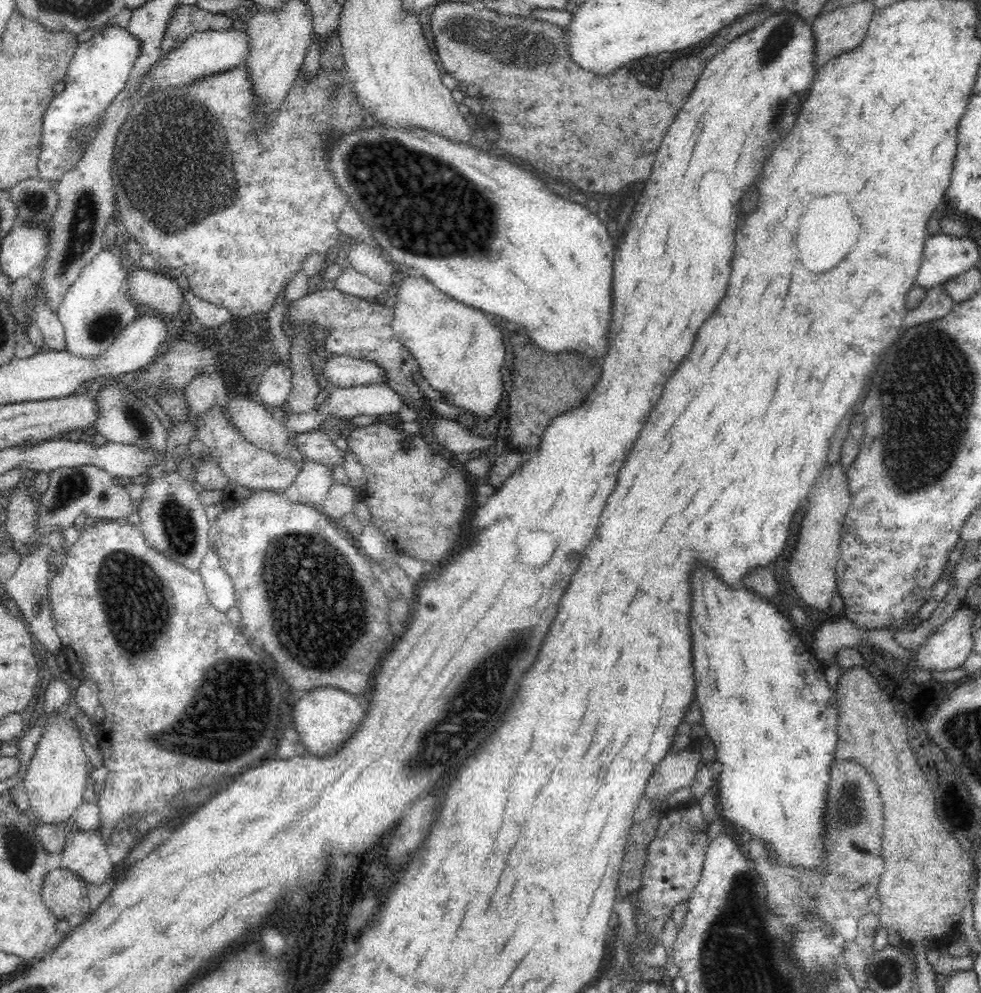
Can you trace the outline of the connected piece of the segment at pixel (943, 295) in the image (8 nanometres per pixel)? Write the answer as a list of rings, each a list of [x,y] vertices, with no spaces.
[[[936,285],[927,290],[926,298],[920,302],[917,308],[904,316],[902,328],[910,328],[910,326],[916,326],[922,322],[928,323],[939,320],[947,316],[954,306],[955,303],[950,299],[950,295],[944,291],[944,287]]]

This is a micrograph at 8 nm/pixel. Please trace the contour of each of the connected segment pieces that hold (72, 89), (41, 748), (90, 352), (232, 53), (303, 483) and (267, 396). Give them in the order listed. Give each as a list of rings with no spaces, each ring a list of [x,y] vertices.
[[[112,24],[101,34],[80,43],[64,74],[64,91],[50,101],[42,116],[38,178],[54,184],[73,170],[89,147],[93,128],[98,128],[105,110],[118,98],[129,79],[131,68],[140,54],[140,43],[127,29]]]
[[[64,712],[54,713],[47,720],[22,781],[31,803],[31,814],[40,823],[63,825],[66,831],[73,826],[72,821],[78,808],[85,803],[84,793],[90,782],[91,766],[82,746],[76,727],[70,725],[70,717]]]
[[[105,245],[92,262],[85,266],[57,309],[65,333],[64,352],[83,360],[98,360],[106,354],[118,334],[135,320],[139,307],[129,300],[124,283],[126,270],[121,264],[120,254],[112,252],[110,245]]]
[[[230,28],[227,31],[206,31],[190,35],[178,48],[170,51],[157,62],[151,73],[142,83],[144,93],[153,92],[155,89],[164,89],[166,86],[186,86],[204,76],[218,74],[224,70],[236,68],[244,63],[248,54],[248,35]]]
[[[306,459],[293,484],[298,489],[300,501],[313,505],[321,504],[333,481],[332,469]]]
[[[279,363],[272,364],[264,372],[260,383],[254,388],[264,406],[286,407],[287,398],[293,387],[291,376],[291,368],[285,368]]]

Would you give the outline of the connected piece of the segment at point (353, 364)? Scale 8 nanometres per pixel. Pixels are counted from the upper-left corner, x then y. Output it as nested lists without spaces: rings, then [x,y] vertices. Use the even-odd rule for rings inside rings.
[[[332,356],[325,362],[322,373],[332,388],[352,388],[383,381],[384,371],[372,362],[346,356]]]

